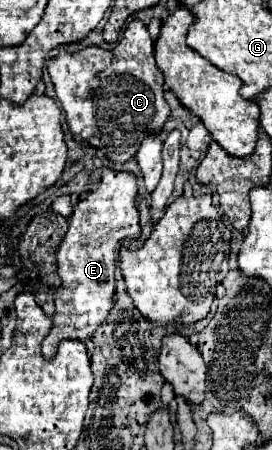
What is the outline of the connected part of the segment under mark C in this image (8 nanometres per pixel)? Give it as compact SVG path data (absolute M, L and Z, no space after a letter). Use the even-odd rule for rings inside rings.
M140 20L130 22L130 26L124 30L124 38L116 44L112 52L102 50L98 46L88 46L78 54L60 52L58 58L52 58L48 62L48 74L52 78L56 98L62 104L62 110L66 114L66 124L74 140L102 150L106 158L110 158L112 162L124 164L132 160L142 140L150 134L158 134L170 116L170 108L164 100L164 88L162 88L164 78L154 64L154 44L146 26ZM84 130L92 130L92 136L86 140L82 138Z

